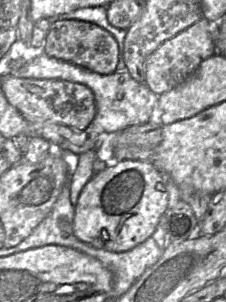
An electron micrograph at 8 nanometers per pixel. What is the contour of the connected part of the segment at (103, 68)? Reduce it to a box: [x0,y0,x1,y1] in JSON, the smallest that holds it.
[44,19,118,75]

